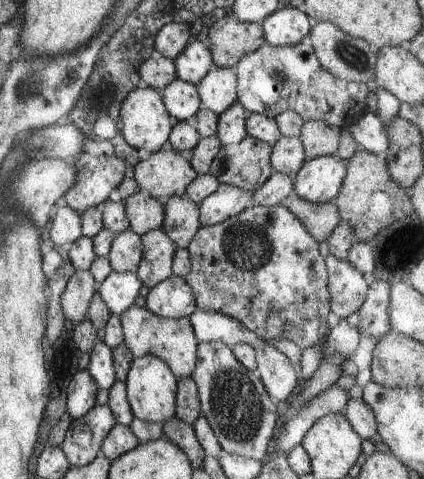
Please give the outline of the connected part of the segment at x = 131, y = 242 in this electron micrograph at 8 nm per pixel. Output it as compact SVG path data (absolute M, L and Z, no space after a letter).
M131 229L117 234L108 254L112 272L126 273L137 272L142 257L141 236Z

